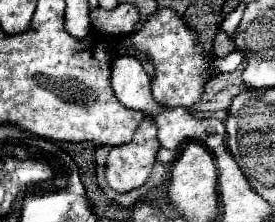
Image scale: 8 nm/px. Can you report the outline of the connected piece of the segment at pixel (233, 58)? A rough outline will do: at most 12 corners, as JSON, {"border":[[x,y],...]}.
{"border":[[239,50],[225,58],[215,58],[219,72],[233,72],[241,62]]}

